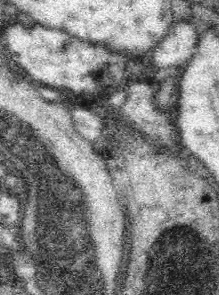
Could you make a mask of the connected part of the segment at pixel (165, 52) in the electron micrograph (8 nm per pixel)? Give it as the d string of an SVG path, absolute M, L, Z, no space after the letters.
M181 21L172 25L165 35L152 49L151 65L155 71L182 66L195 55L195 46L199 40L200 29L189 21Z

